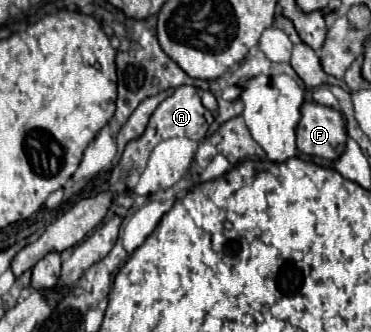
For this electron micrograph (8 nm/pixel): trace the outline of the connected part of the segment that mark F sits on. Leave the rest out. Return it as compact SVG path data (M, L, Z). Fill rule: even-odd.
M311 100L303 102L301 122L297 126L299 152L335 162L335 158L343 154L343 142L347 142L347 138L347 122L341 112Z

